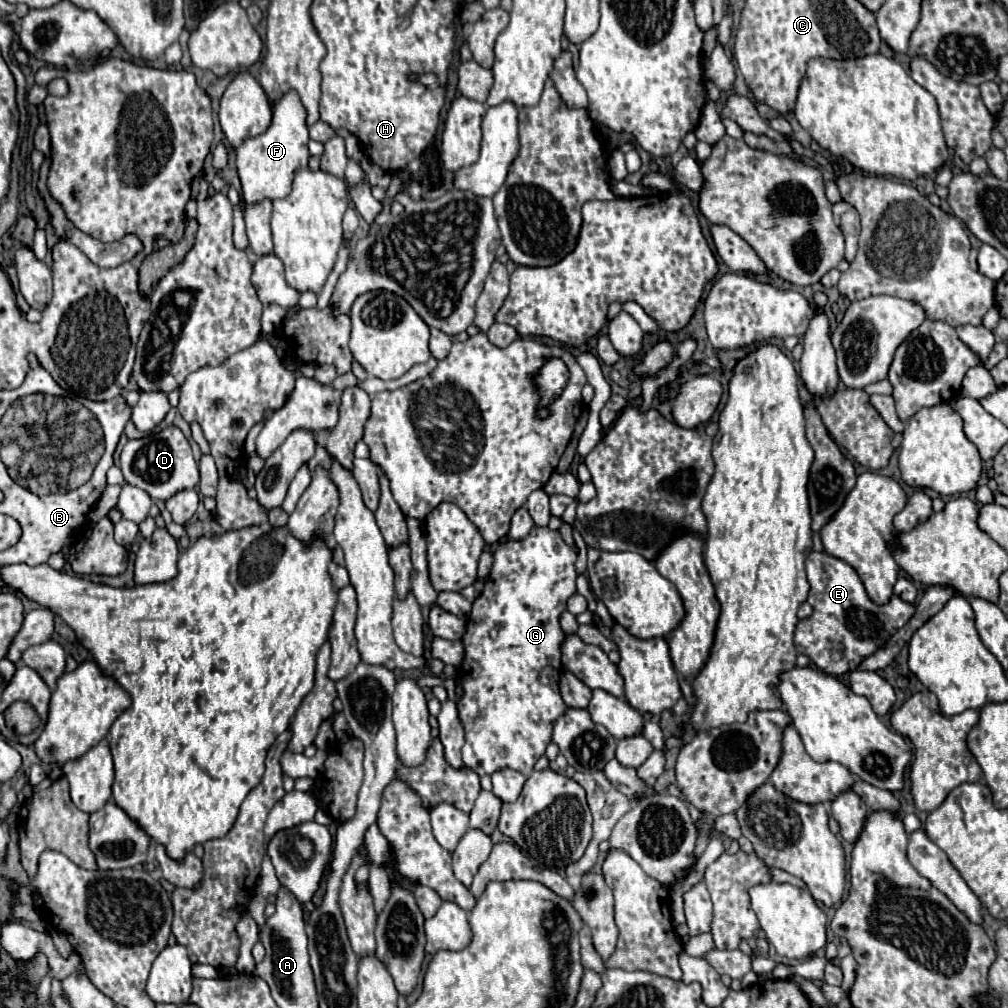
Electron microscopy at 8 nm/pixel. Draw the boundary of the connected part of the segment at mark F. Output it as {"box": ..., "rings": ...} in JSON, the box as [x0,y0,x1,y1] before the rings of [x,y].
{"box":[237,91,309,205],"rings":[[[289,91],[279,103],[275,103],[271,127],[263,135],[249,137],[241,147],[237,147],[237,171],[243,187],[243,201],[247,205],[253,205],[261,203],[261,199],[285,199],[291,191],[295,171],[307,167],[307,141],[309,129],[305,123],[305,109],[299,101],[299,95],[295,91]]]}

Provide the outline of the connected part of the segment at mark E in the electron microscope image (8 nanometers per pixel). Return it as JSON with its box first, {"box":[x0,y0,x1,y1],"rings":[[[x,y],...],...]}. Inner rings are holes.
{"box":[795,551,915,677],"rings":[[[825,551],[807,555],[807,581],[811,585],[807,603],[813,607],[813,615],[799,621],[795,631],[795,647],[797,653],[807,655],[819,671],[833,677],[857,669],[861,659],[877,651],[887,641],[887,633],[891,637],[913,617],[915,611],[911,603],[905,603],[897,595],[893,595],[887,605],[875,605],[865,595],[865,587],[853,567]]]}

